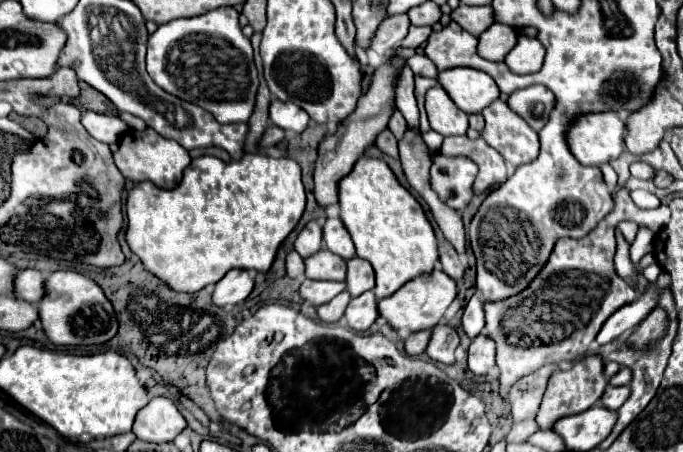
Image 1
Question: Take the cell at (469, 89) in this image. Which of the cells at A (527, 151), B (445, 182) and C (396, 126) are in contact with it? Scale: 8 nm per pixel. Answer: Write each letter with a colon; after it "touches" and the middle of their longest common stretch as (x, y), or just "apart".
A: touches (489, 104)
B: apart
C: apart

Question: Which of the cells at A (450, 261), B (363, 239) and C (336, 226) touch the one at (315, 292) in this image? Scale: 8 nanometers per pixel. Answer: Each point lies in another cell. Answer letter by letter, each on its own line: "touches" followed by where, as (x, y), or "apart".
A: apart
B: apart
C: apart

